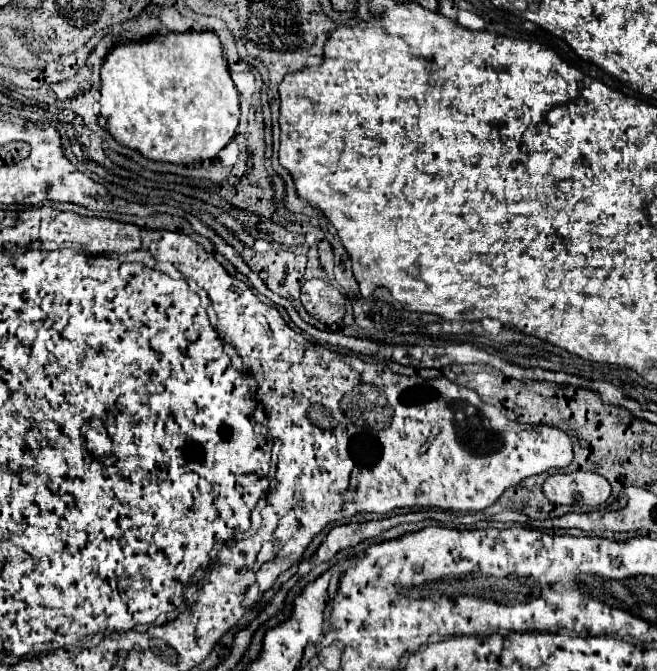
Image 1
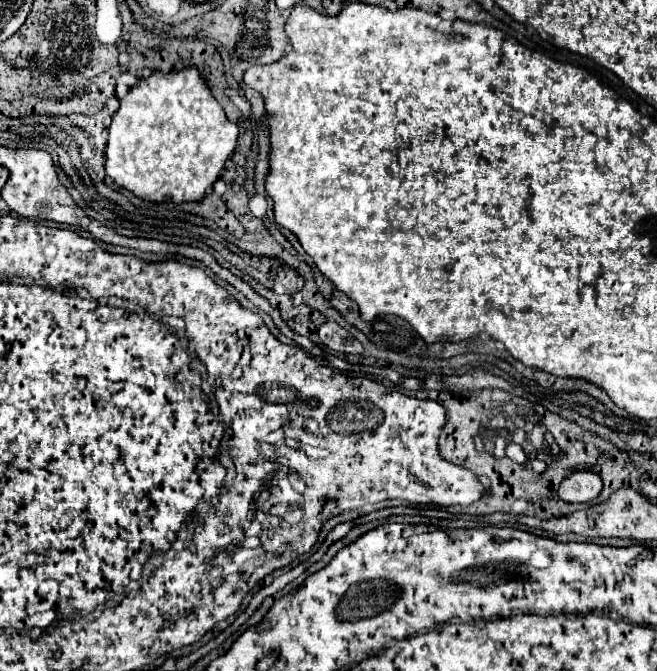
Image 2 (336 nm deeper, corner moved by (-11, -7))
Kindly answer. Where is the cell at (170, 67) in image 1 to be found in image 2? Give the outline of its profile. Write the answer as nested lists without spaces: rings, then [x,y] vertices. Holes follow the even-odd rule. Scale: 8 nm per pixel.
[[[194,67],[170,73],[154,71],[150,77],[140,79],[120,101],[120,109],[114,113],[108,127],[104,169],[116,185],[148,203],[164,203],[166,199],[172,199],[174,203],[202,201],[206,191],[218,179],[226,159],[236,149],[238,131],[238,125],[224,115],[224,109],[212,97],[208,85]]]

